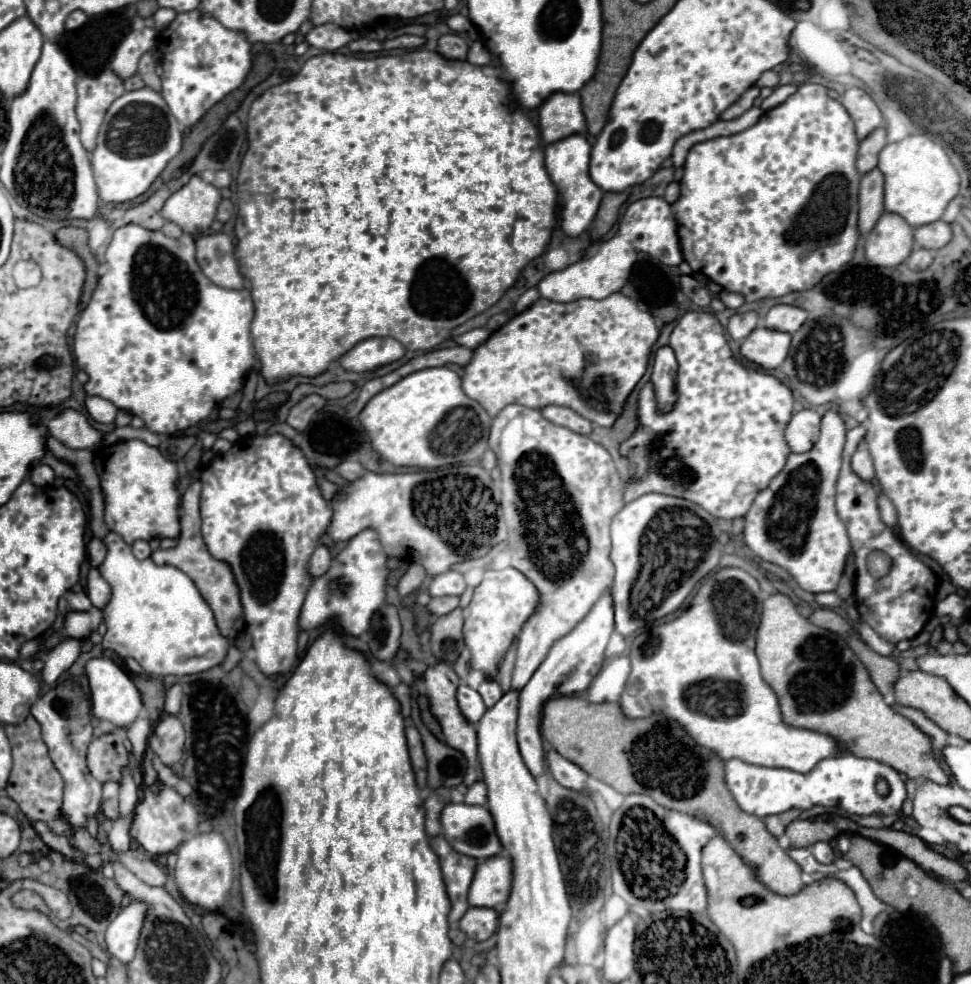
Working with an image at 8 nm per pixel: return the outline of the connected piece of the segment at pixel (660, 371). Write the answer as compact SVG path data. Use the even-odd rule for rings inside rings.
M670 345L660 347L654 355L654 367L652 367L652 377L650 377L656 389L660 411L668 411L676 401L676 391L674 391L676 371L678 371L678 363L676 363L676 355L672 347Z

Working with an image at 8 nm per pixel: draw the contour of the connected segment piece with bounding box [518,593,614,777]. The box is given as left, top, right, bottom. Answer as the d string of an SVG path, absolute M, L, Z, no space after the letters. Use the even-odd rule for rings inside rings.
M606 593L568 635L564 635L552 645L546 659L540 663L540 667L534 671L530 681L520 691L518 747L526 767L534 777L544 773L544 751L542 751L542 735L540 735L540 713L544 701L556 697L558 693L560 695L582 693L592 683L604 661L604 649L608 645L612 631L614 631L614 611L612 611L612 599Z

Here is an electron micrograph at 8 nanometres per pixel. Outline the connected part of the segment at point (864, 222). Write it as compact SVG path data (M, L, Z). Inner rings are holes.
M872 169L862 175L858 195L860 233L866 235L884 213L884 175L880 169Z

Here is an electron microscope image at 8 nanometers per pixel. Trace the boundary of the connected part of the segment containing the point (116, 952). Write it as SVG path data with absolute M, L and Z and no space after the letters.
M132 901L118 913L118 917L106 929L108 953L120 959L122 963L130 963L134 959L138 937L146 921L146 909L148 905L144 901Z

